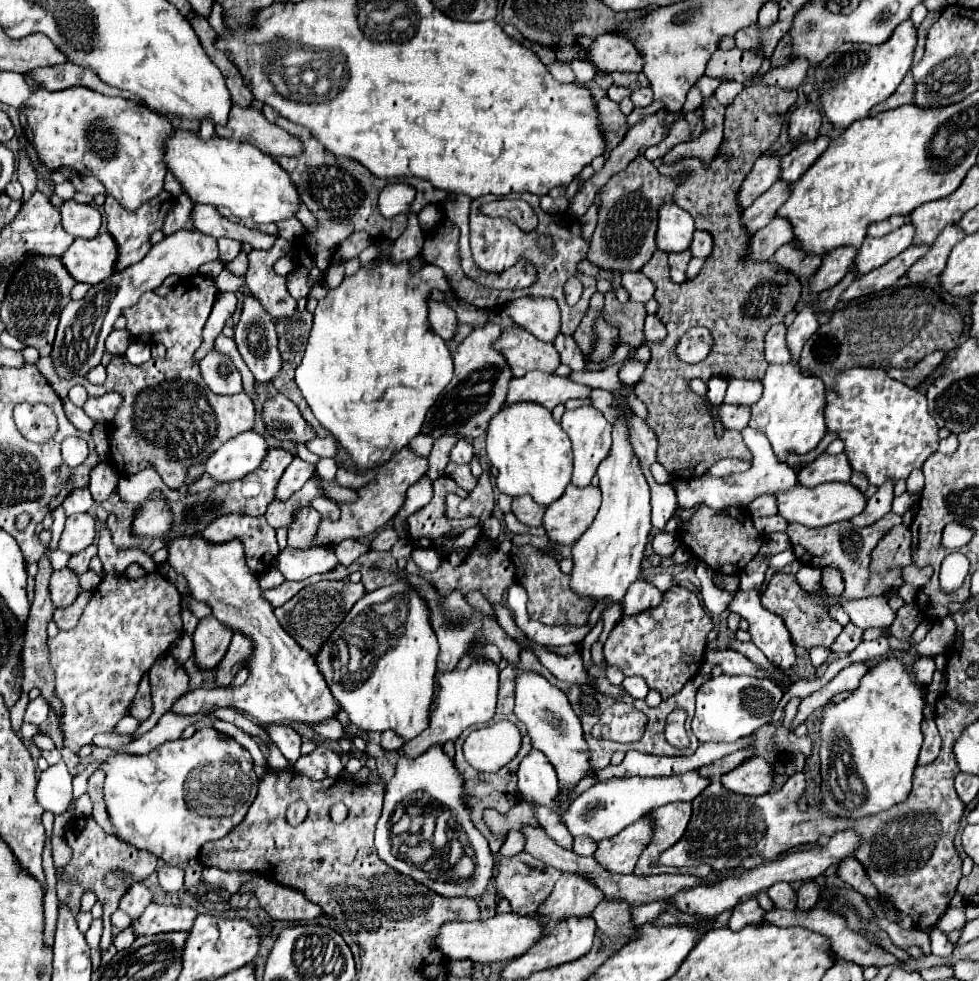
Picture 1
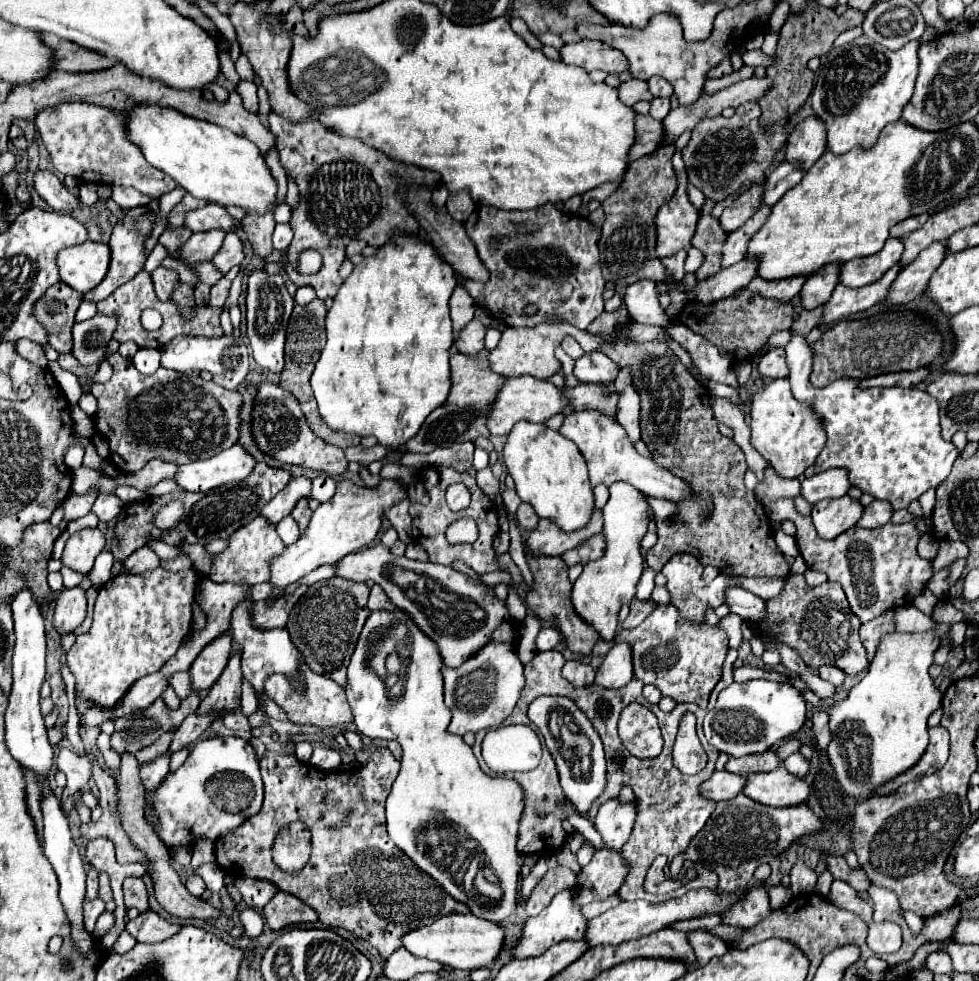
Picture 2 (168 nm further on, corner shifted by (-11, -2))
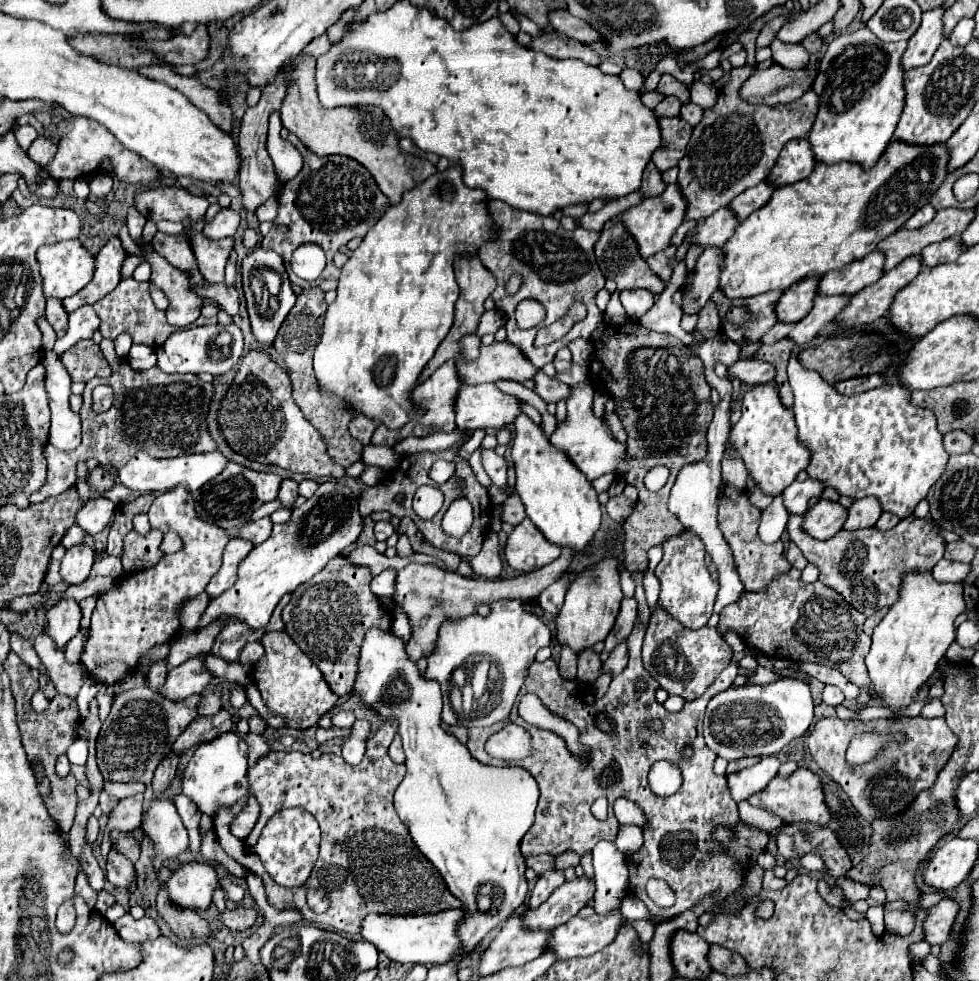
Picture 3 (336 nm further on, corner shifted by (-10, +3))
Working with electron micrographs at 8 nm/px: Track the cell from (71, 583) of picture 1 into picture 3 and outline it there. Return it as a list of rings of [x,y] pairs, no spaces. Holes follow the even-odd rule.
[[[73,598],[59,600],[45,614],[45,632],[55,640],[57,648],[65,648],[65,644],[77,634],[81,620],[81,608]]]

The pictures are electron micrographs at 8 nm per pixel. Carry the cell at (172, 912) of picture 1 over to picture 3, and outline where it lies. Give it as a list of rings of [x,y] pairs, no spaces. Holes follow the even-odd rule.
[[[129,912],[125,914],[125,916],[121,916],[115,924],[115,930],[117,930],[117,934],[123,938],[123,940],[127,940],[127,942],[145,942],[145,940],[155,940],[159,934],[161,934],[161,930],[159,930],[159,924],[149,916],[149,914],[145,914],[143,918],[139,918],[139,920],[135,920]]]

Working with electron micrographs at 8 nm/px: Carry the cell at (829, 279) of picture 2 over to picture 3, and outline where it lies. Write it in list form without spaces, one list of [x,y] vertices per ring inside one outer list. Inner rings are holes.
[[[807,276],[783,292],[777,302],[777,316],[785,322],[799,322],[813,308],[819,276]]]

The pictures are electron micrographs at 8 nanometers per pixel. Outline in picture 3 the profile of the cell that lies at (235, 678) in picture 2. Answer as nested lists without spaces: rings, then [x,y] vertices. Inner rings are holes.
[[[219,710],[213,716],[195,716],[195,720],[185,728],[185,732],[177,738],[173,750],[185,752],[187,748],[213,740],[223,732],[235,732],[233,716],[227,710]]]

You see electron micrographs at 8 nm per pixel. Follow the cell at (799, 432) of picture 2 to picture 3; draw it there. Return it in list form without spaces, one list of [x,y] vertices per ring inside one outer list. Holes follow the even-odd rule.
[[[771,384],[751,386],[743,396],[743,416],[731,430],[731,444],[739,450],[749,474],[765,494],[777,496],[793,484],[797,472],[809,466],[809,448],[799,442],[795,416],[781,402],[779,390]]]

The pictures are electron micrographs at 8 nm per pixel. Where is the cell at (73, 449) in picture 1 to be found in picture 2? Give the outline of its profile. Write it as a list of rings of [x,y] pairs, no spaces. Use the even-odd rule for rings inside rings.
[[[78,443],[70,445],[70,447],[66,449],[66,453],[64,453],[64,461],[66,461],[66,465],[70,465],[72,471],[82,465],[82,457],[84,457],[84,447],[78,445]]]

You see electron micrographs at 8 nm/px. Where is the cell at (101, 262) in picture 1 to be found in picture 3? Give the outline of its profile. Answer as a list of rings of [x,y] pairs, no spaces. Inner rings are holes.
[[[65,240],[37,250],[45,296],[67,298],[93,280],[95,256],[79,242]]]

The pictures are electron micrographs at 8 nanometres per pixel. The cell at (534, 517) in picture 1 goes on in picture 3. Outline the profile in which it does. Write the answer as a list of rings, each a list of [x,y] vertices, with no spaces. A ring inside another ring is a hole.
[[[515,492],[505,500],[503,506],[505,506],[505,508],[503,508],[503,520],[505,520],[505,522],[517,526],[521,520],[525,520],[525,516],[527,516],[527,514],[525,514],[525,506],[523,506],[521,498],[519,498]]]

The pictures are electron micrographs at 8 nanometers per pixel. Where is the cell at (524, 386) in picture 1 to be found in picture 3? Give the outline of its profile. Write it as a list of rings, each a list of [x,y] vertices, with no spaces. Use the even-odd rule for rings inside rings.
[[[495,384],[461,386],[457,392],[457,426],[461,430],[501,430],[523,412],[523,400],[501,392]]]

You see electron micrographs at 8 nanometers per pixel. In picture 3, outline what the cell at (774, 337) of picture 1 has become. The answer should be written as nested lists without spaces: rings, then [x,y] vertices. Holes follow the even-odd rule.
[[[737,360],[733,366],[729,366],[727,378],[739,378],[741,382],[755,386],[755,384],[767,384],[775,378],[775,366],[765,360]]]

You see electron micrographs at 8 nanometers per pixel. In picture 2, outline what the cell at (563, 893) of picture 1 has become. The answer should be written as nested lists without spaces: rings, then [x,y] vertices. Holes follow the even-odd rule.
[[[562,891],[558,893],[552,903],[536,917],[528,917],[526,923],[524,923],[524,929],[522,929],[522,935],[516,943],[516,947],[512,949],[512,957],[514,959],[528,959],[528,957],[538,957],[542,955],[548,947],[560,943],[560,941],[574,941],[574,939],[582,939],[584,937],[584,931],[586,931],[586,919],[582,917],[582,911],[576,903],[576,895],[572,891]]]

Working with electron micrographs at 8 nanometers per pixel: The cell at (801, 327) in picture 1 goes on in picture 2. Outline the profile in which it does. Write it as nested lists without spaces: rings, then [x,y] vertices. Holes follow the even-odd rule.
[[[794,335],[786,345],[786,363],[790,369],[788,381],[798,401],[808,403],[822,419],[826,445],[816,463],[806,469],[806,477],[832,467],[848,471],[852,487],[884,499],[894,511],[908,507],[922,493],[938,487],[952,469],[958,449],[940,437],[938,403],[926,391],[912,387],[890,389],[860,389],[852,379],[838,379],[824,389],[810,383],[813,357],[810,345],[802,335]]]

